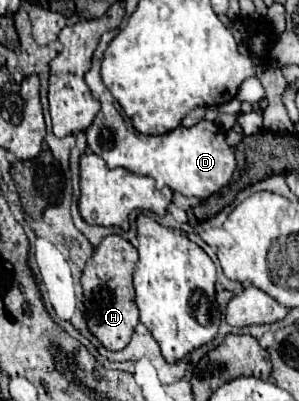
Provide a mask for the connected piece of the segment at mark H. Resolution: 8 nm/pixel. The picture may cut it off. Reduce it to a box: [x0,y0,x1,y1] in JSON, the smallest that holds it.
[82,234,138,352]

